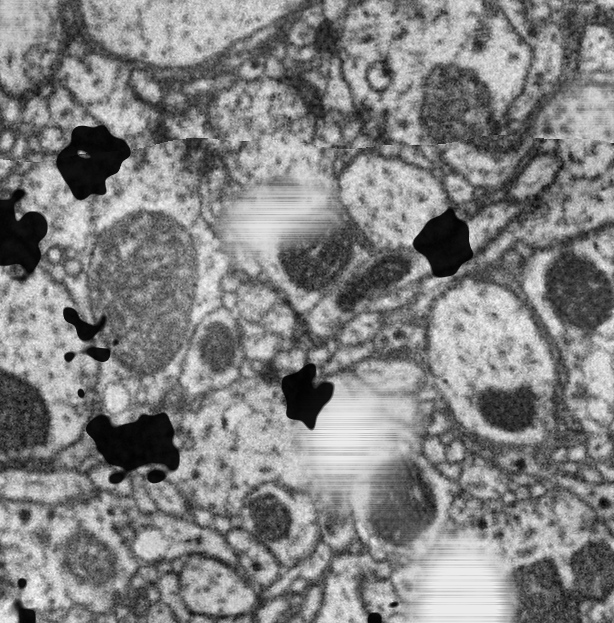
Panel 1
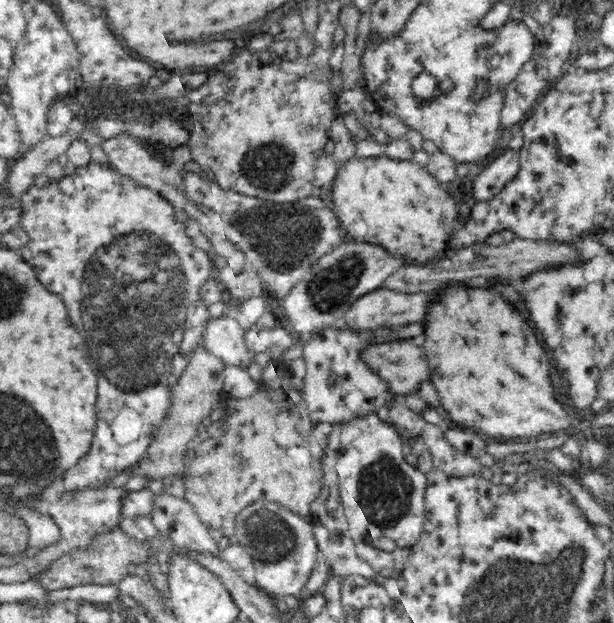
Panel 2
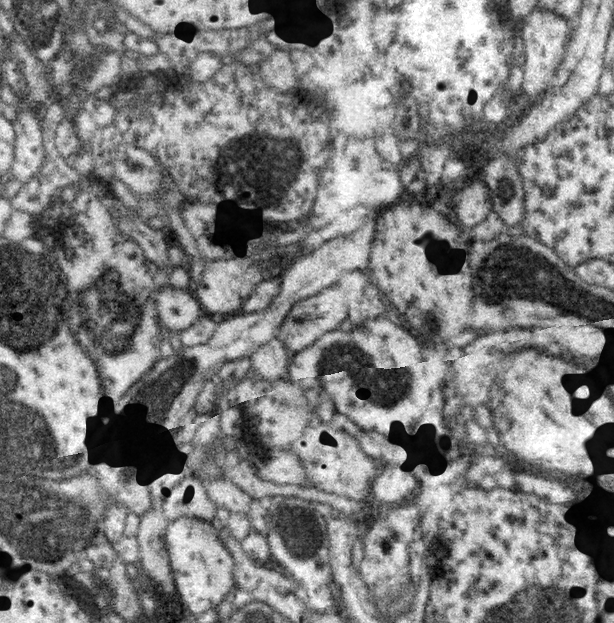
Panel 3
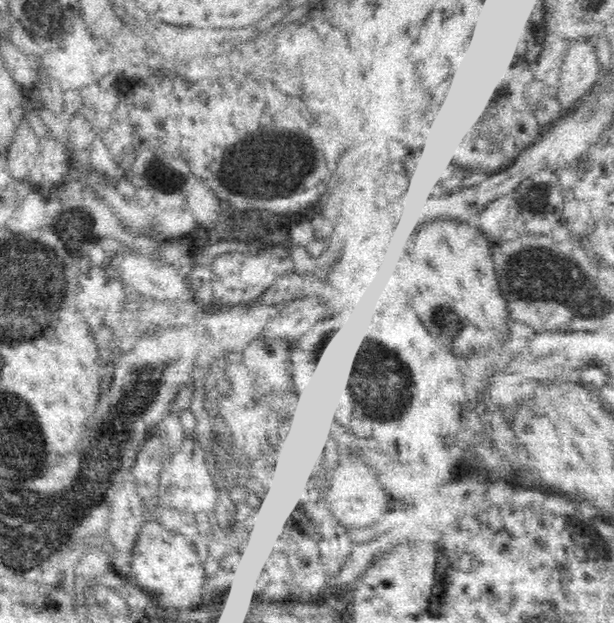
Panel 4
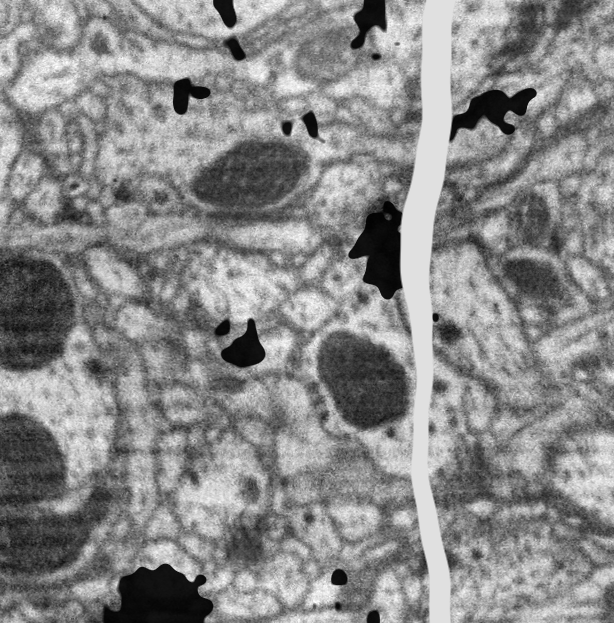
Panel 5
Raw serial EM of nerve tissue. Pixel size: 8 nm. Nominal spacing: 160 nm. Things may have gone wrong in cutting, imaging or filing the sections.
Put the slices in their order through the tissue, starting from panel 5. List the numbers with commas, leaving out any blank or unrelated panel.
5, 4, 3, 2, 1

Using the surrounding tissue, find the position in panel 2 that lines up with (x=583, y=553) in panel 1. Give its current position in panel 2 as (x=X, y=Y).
(x=562, y=539)

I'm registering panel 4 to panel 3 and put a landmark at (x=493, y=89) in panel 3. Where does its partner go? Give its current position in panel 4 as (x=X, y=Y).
(x=527, y=93)

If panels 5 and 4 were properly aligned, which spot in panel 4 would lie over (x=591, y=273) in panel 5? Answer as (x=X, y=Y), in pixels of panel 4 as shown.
(x=600, y=279)

